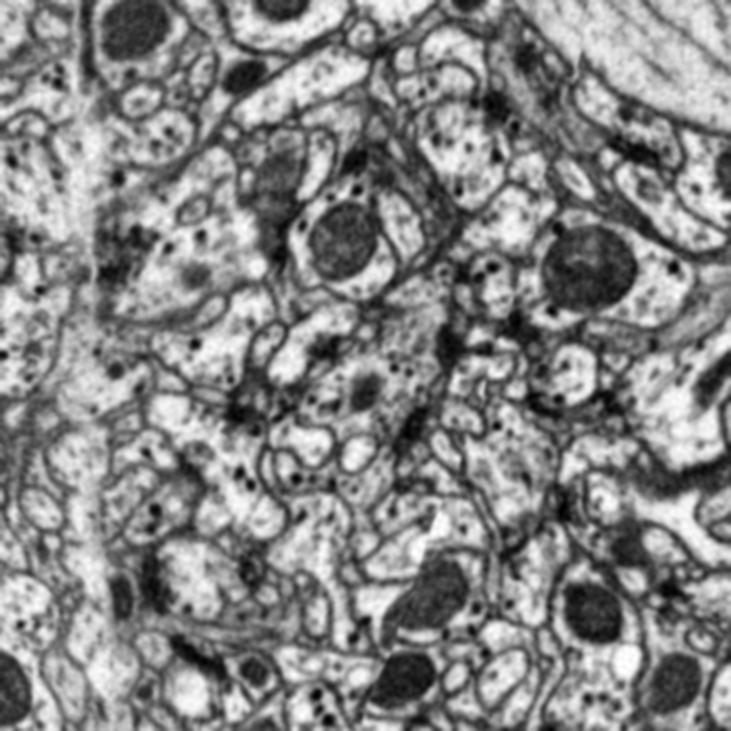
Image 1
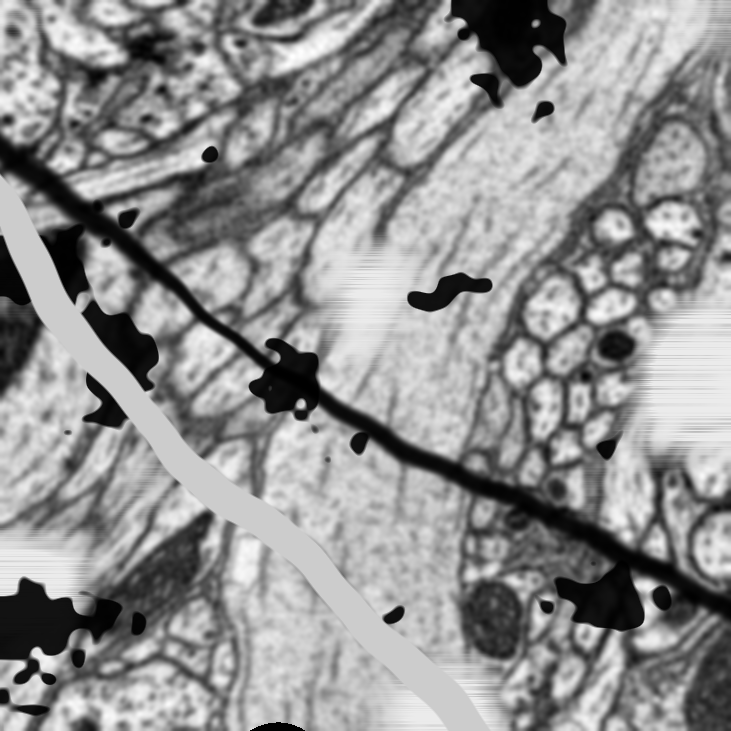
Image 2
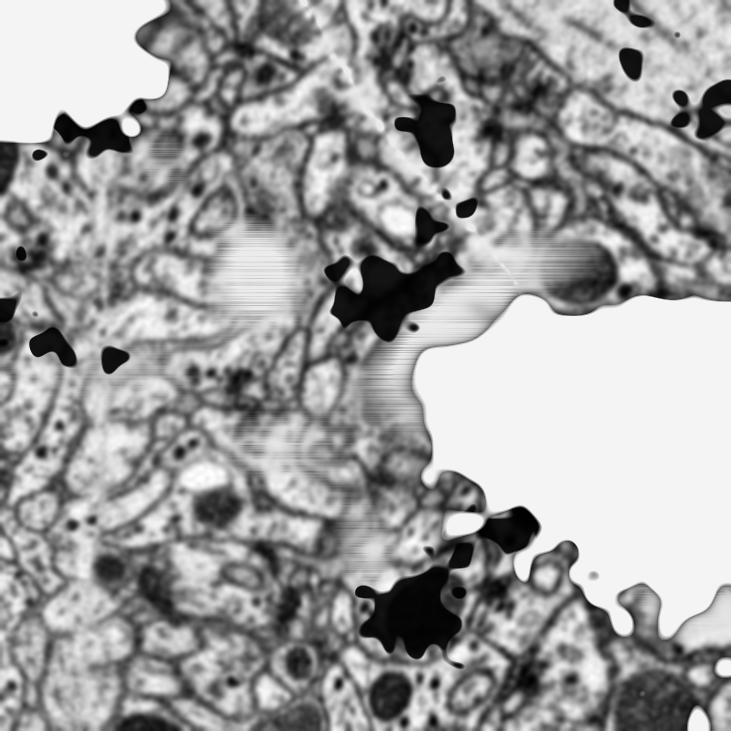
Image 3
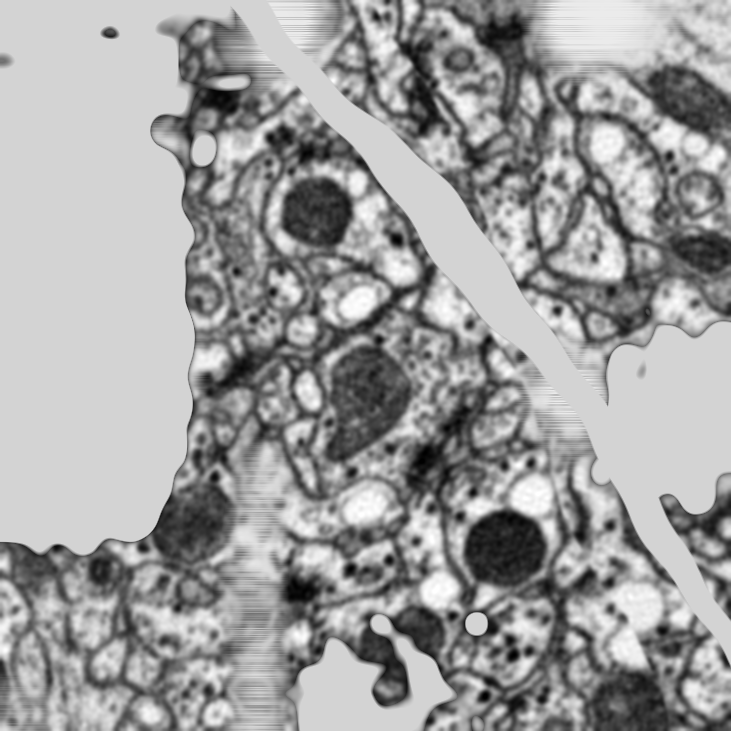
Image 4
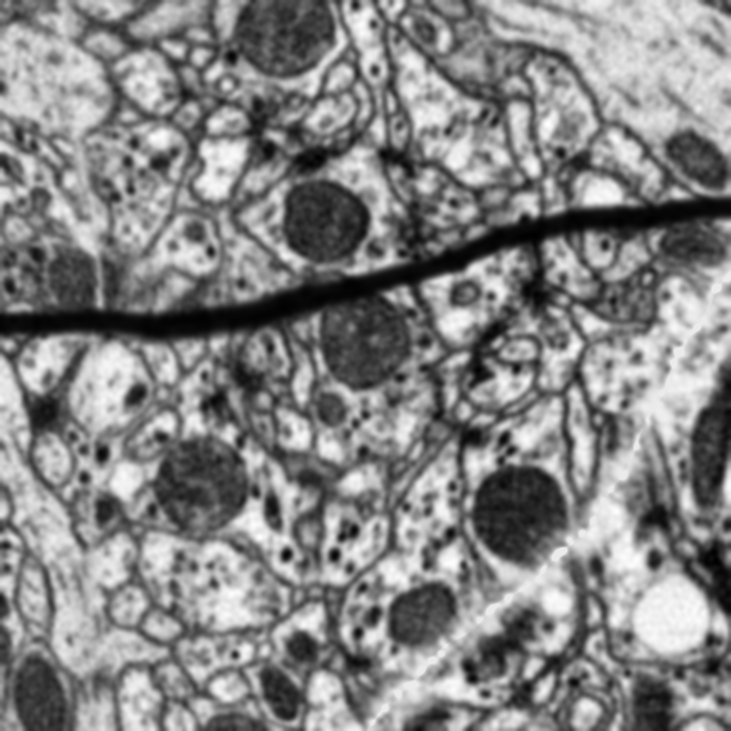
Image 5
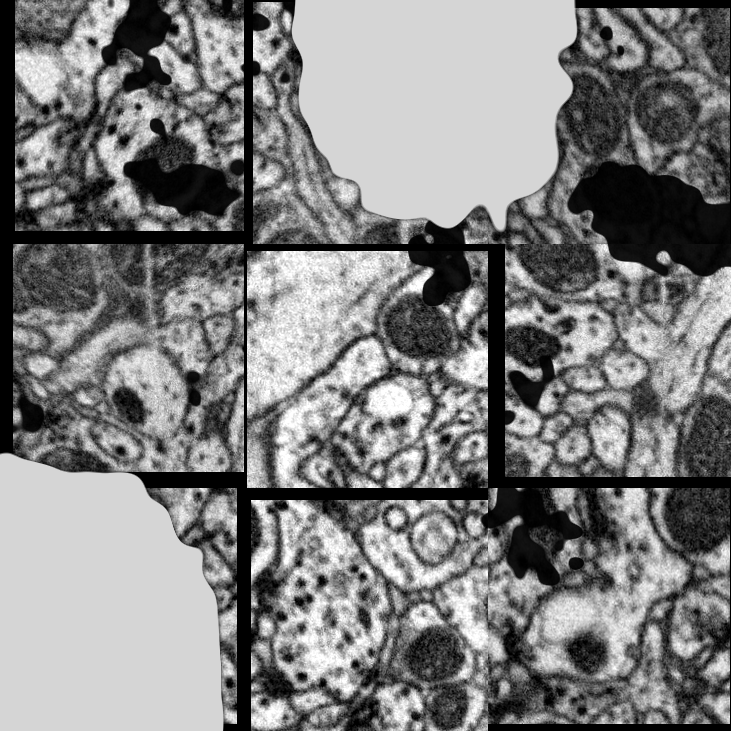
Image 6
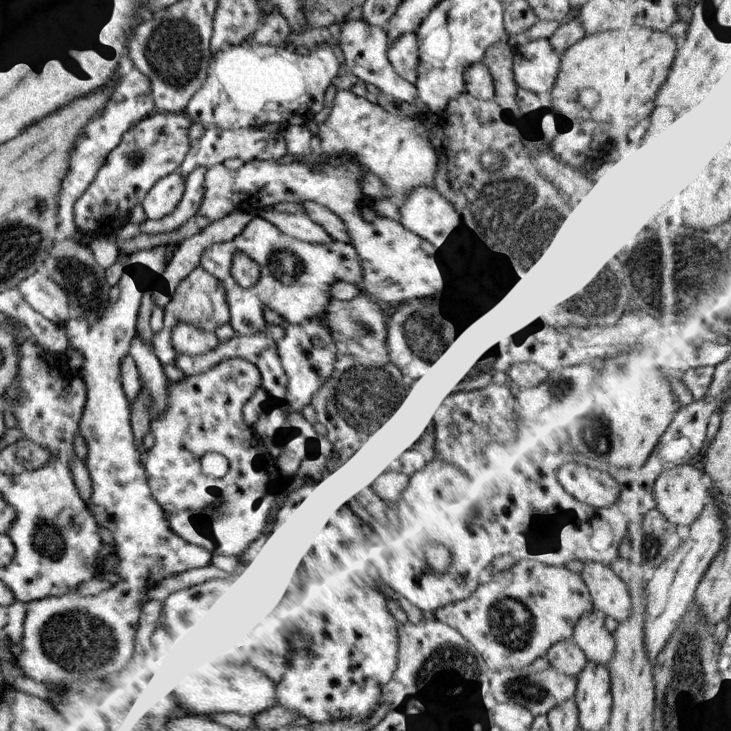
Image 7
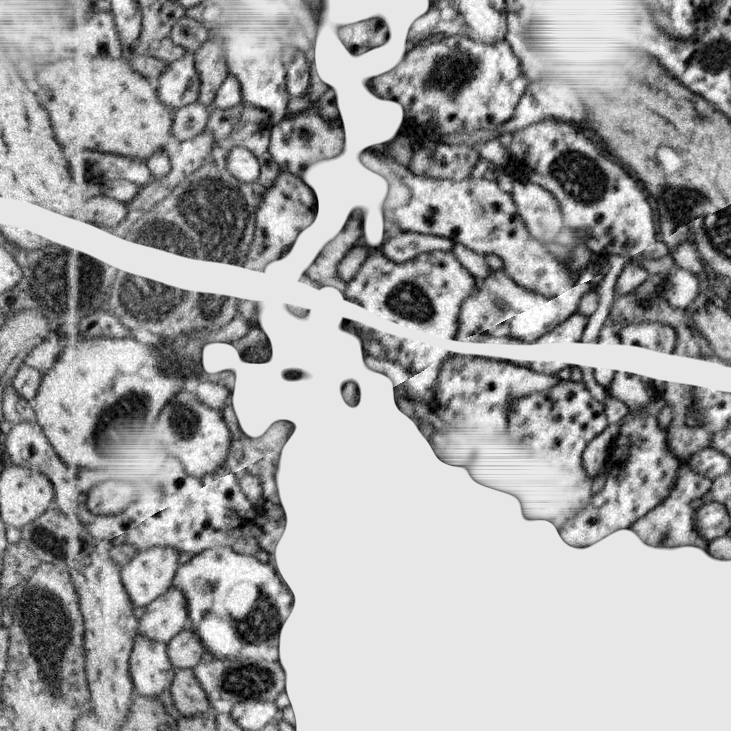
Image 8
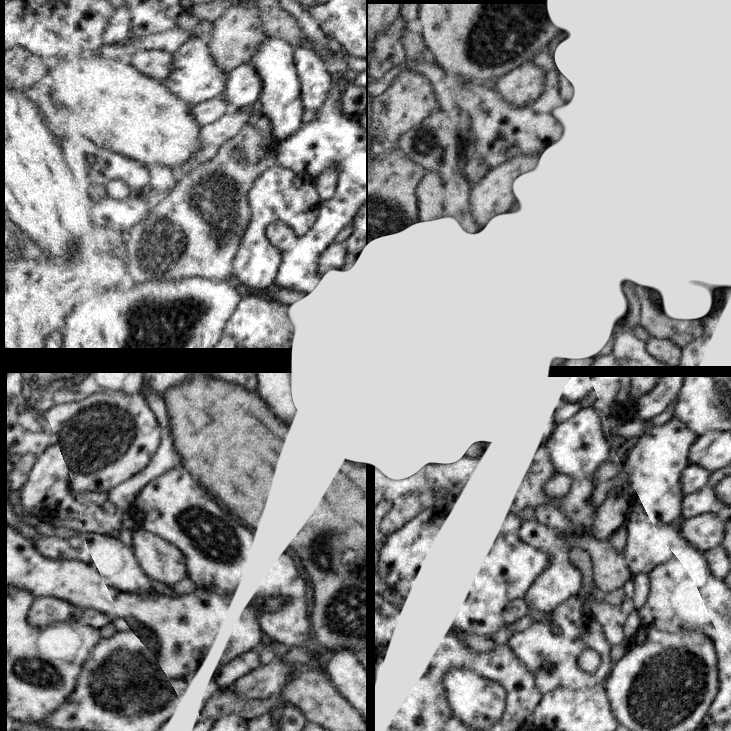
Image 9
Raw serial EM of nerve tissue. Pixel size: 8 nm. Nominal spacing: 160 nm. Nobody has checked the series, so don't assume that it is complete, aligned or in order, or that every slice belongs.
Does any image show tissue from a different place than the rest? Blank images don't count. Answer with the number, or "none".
2

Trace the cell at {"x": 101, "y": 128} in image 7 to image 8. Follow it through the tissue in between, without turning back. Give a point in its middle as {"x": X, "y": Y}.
{"x": 554, "y": 98}

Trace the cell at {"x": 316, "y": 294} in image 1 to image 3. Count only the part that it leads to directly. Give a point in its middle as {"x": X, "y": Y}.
{"x": 275, "y": 170}

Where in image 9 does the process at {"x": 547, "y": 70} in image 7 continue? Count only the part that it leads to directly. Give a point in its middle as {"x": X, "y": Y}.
{"x": 198, "y": 78}

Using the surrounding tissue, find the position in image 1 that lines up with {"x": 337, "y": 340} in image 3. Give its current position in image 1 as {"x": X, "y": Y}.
{"x": 319, "y": 344}

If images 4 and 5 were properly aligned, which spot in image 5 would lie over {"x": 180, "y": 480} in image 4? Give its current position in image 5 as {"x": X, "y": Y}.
{"x": 184, "y": 434}

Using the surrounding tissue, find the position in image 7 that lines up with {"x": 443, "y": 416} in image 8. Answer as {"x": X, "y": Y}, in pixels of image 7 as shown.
{"x": 295, "y": 392}

